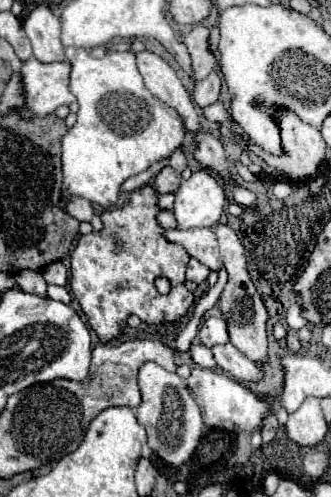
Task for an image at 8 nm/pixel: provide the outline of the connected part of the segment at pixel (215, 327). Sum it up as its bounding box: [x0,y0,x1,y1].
[200,317,228,347]

